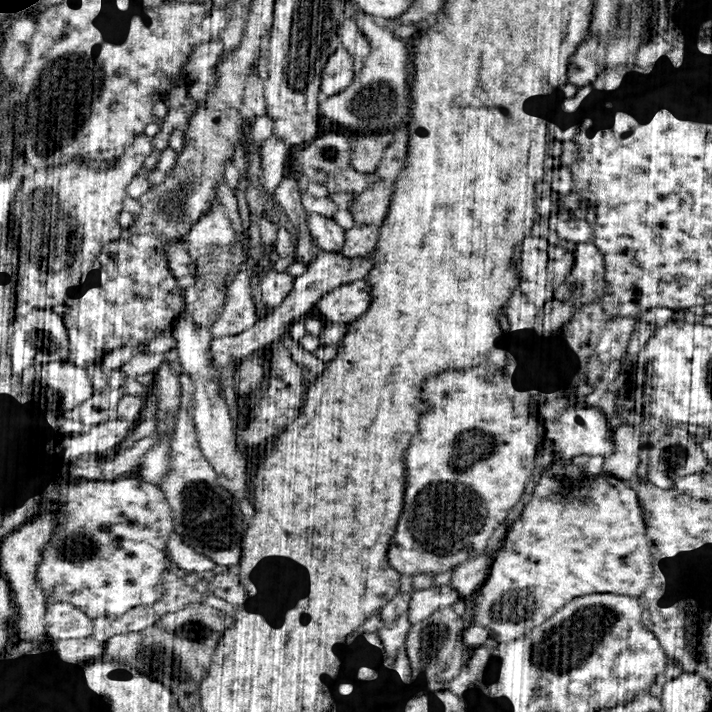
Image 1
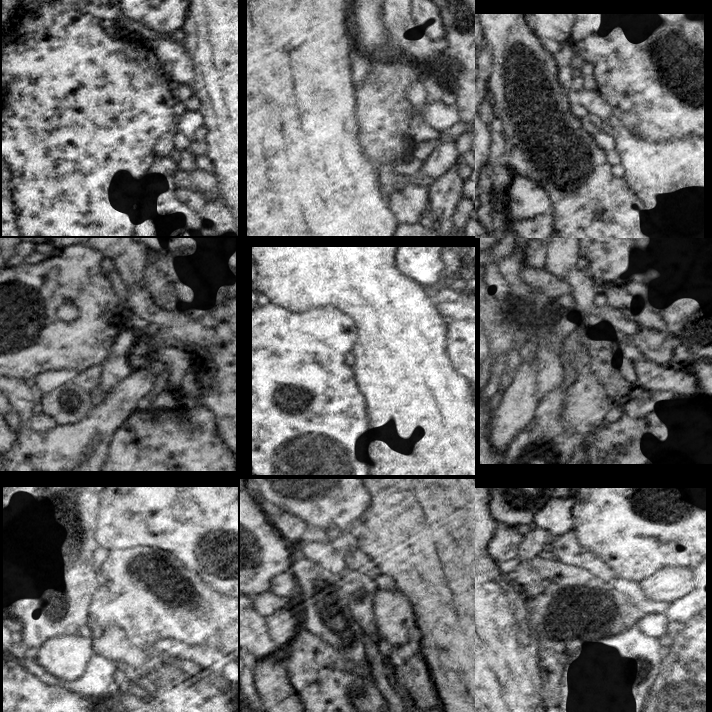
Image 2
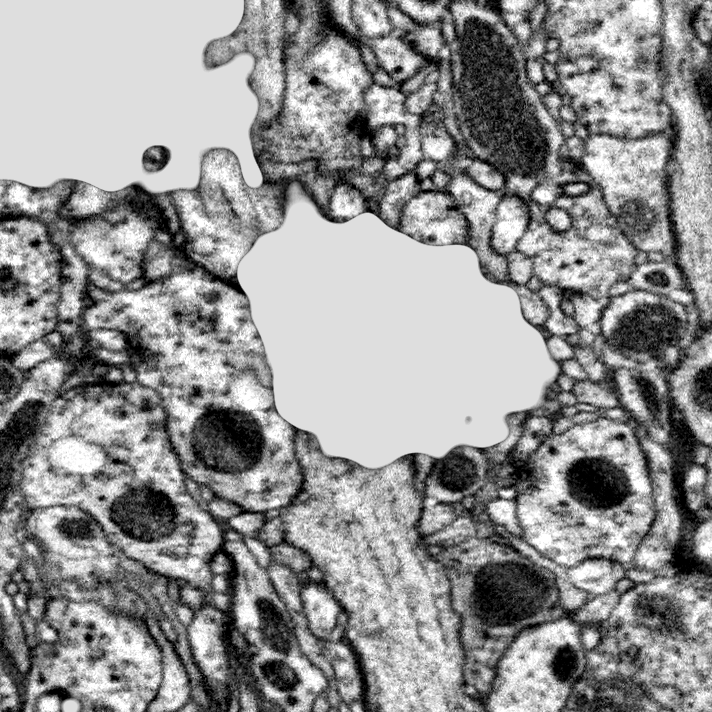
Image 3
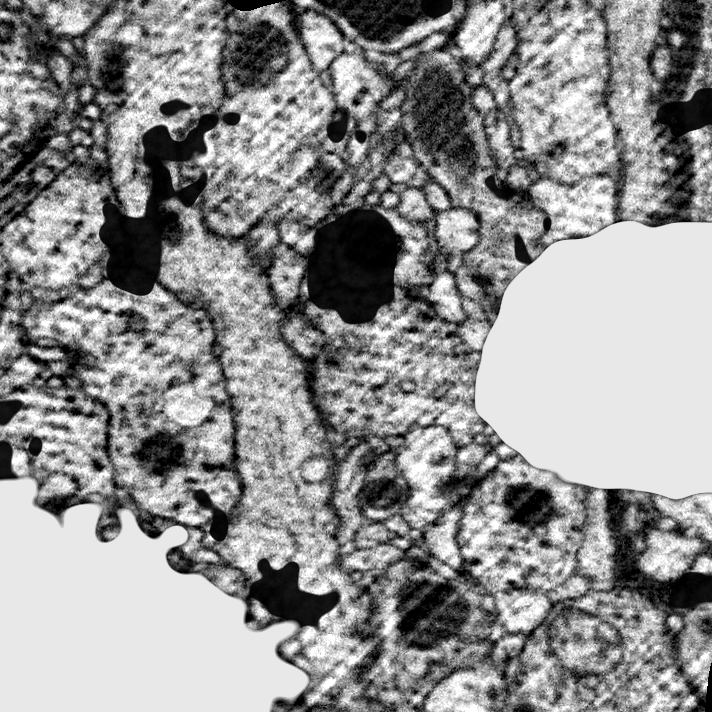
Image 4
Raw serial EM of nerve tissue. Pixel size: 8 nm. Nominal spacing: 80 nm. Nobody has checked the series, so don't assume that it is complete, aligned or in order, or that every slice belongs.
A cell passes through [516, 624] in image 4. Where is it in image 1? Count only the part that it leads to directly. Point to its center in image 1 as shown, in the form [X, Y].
[62, 621]

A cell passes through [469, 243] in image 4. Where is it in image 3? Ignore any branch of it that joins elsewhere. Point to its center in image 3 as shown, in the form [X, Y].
[512, 217]

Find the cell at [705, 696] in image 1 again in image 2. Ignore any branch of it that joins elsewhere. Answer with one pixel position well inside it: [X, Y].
[67, 656]

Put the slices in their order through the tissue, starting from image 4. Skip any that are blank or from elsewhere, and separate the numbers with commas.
4, 3, 2, 1

